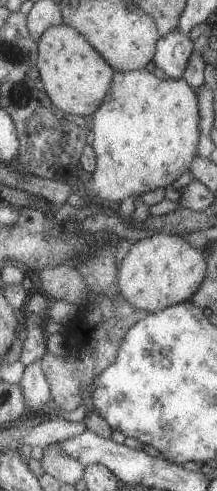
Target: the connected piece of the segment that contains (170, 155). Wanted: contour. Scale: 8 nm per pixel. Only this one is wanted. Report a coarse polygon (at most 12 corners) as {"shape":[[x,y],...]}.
{"shape":[[116,72],[92,114],[106,205],[166,188],[198,155],[183,77]]}

